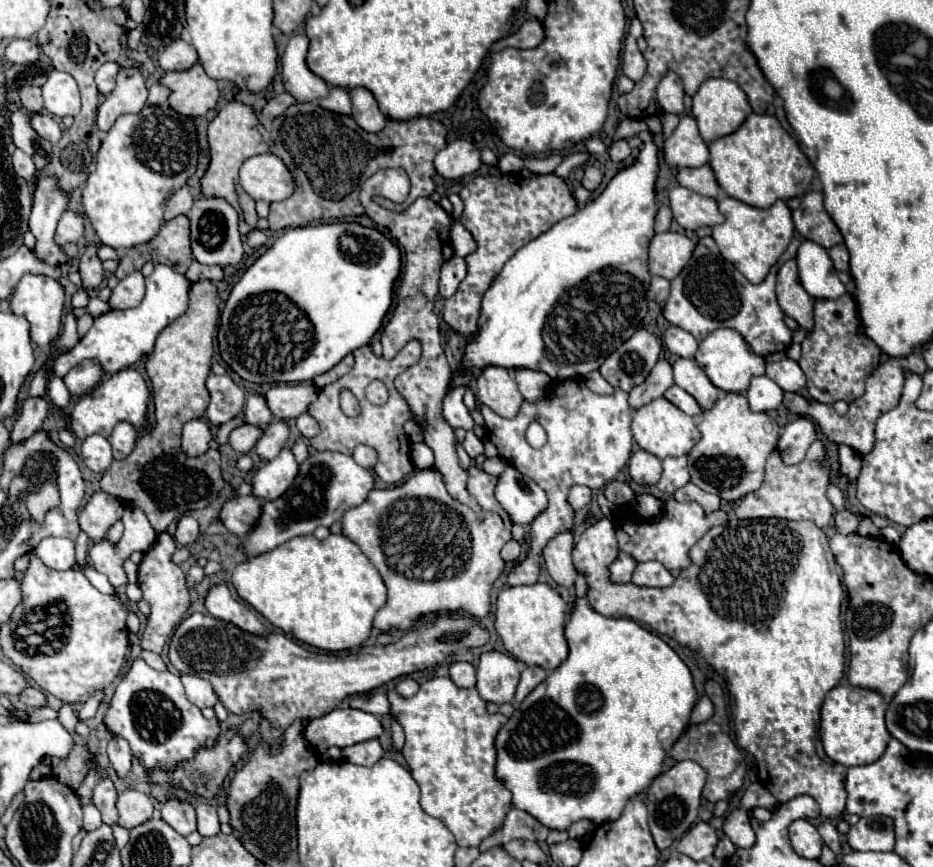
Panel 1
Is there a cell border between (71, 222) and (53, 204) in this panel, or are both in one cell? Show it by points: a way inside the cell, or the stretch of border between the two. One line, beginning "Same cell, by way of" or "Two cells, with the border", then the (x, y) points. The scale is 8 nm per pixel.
Two cells, with the border (61, 247), (56, 243), (54, 237), (57, 231), (58, 223), (60, 222), (62, 215), (67, 210)

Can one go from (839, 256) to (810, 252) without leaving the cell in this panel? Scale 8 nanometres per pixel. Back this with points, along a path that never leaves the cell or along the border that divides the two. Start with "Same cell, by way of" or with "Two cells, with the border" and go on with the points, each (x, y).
Two cells, with the border (827, 250), (828, 255), (831, 257), (834, 269), (836, 270), (838, 277), (840, 278), (840, 281), (842, 281), (842, 283), (845, 283), (849, 287)

